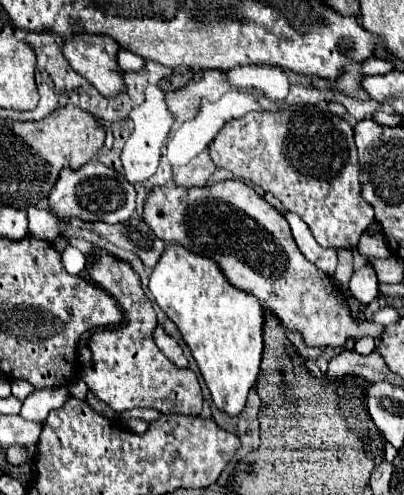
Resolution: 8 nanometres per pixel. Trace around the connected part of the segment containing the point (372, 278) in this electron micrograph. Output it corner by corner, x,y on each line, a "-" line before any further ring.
370,263
354,271
352,281
350,281
350,295
356,297
364,305
368,305
372,299
378,297
378,277

